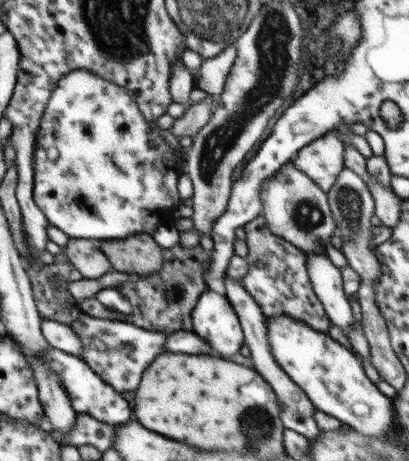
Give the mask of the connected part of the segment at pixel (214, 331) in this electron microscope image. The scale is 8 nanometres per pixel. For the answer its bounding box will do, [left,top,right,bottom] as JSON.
[190,291,244,356]

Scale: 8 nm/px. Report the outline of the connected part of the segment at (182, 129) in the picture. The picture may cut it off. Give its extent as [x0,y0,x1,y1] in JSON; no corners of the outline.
[169,95,214,137]

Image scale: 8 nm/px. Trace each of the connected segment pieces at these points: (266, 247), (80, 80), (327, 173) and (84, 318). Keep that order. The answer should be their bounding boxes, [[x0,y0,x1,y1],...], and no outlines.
[[241,214,331,334],[33,70,185,242],[292,130,345,194],[72,313,168,392]]

